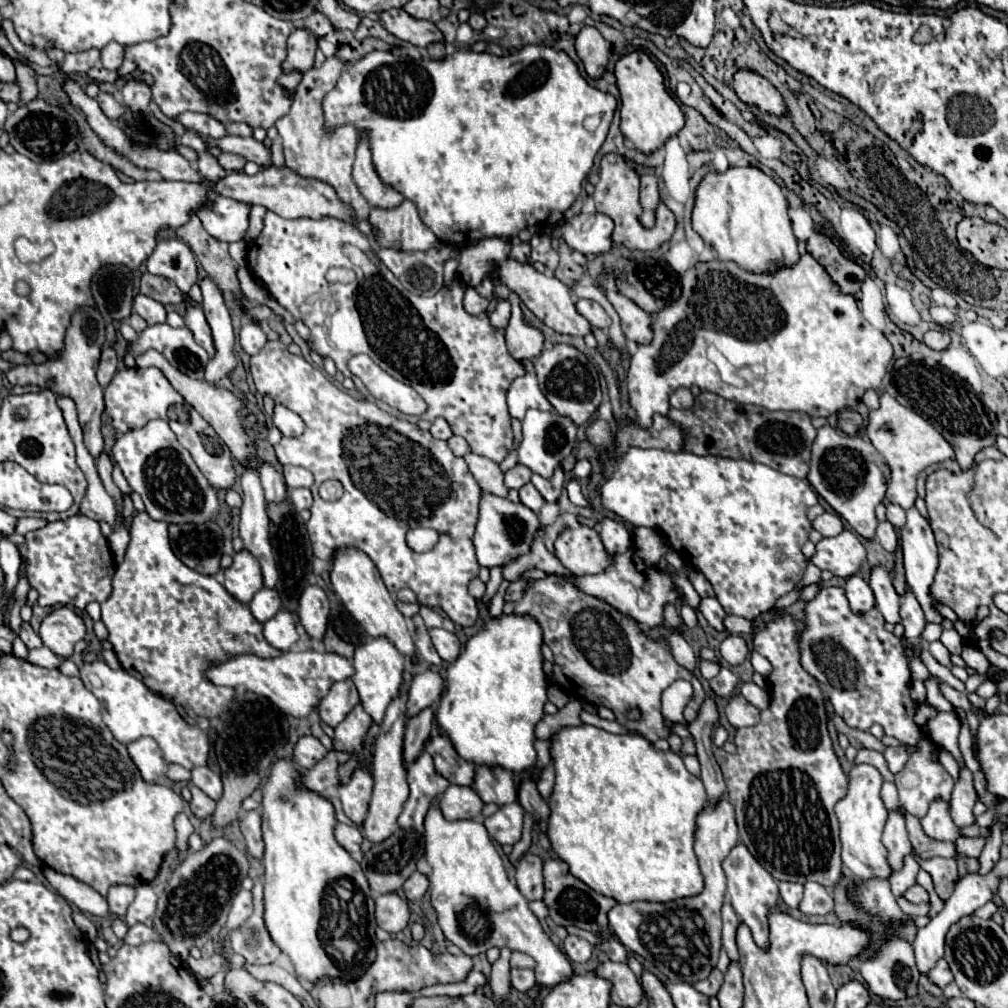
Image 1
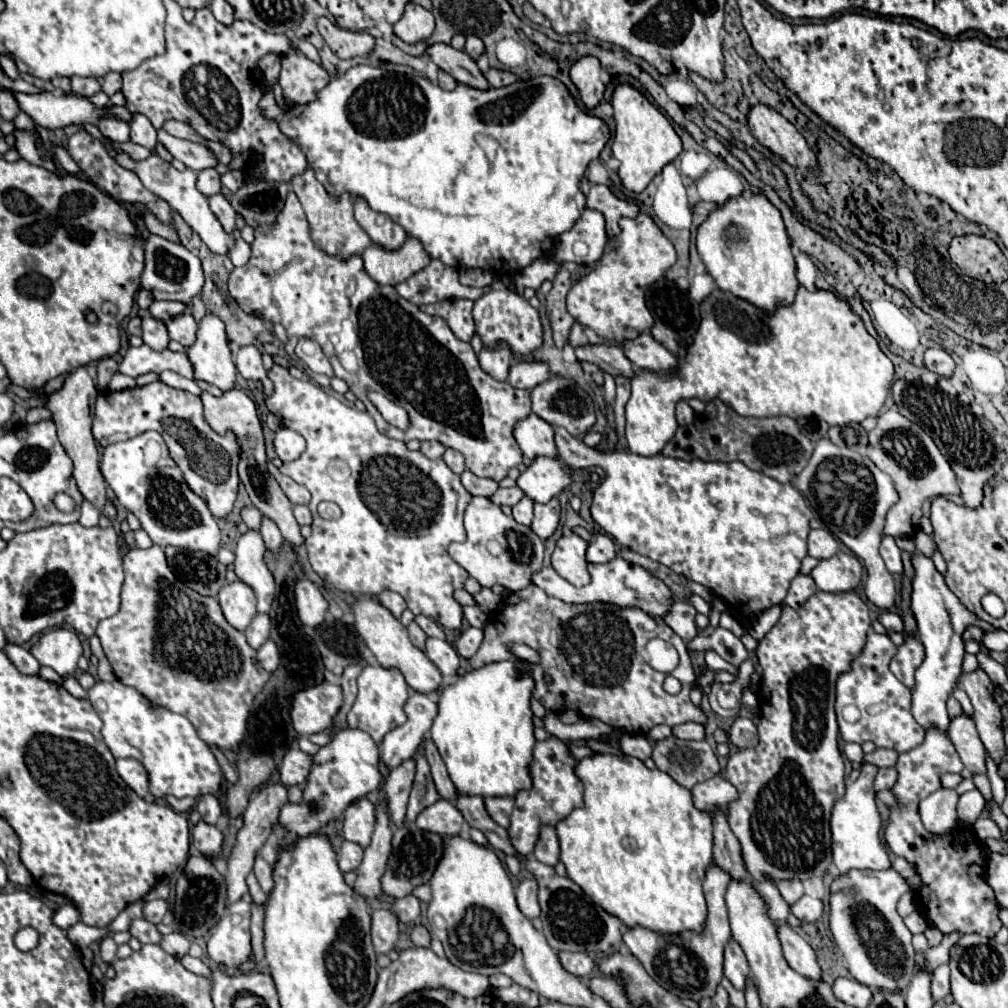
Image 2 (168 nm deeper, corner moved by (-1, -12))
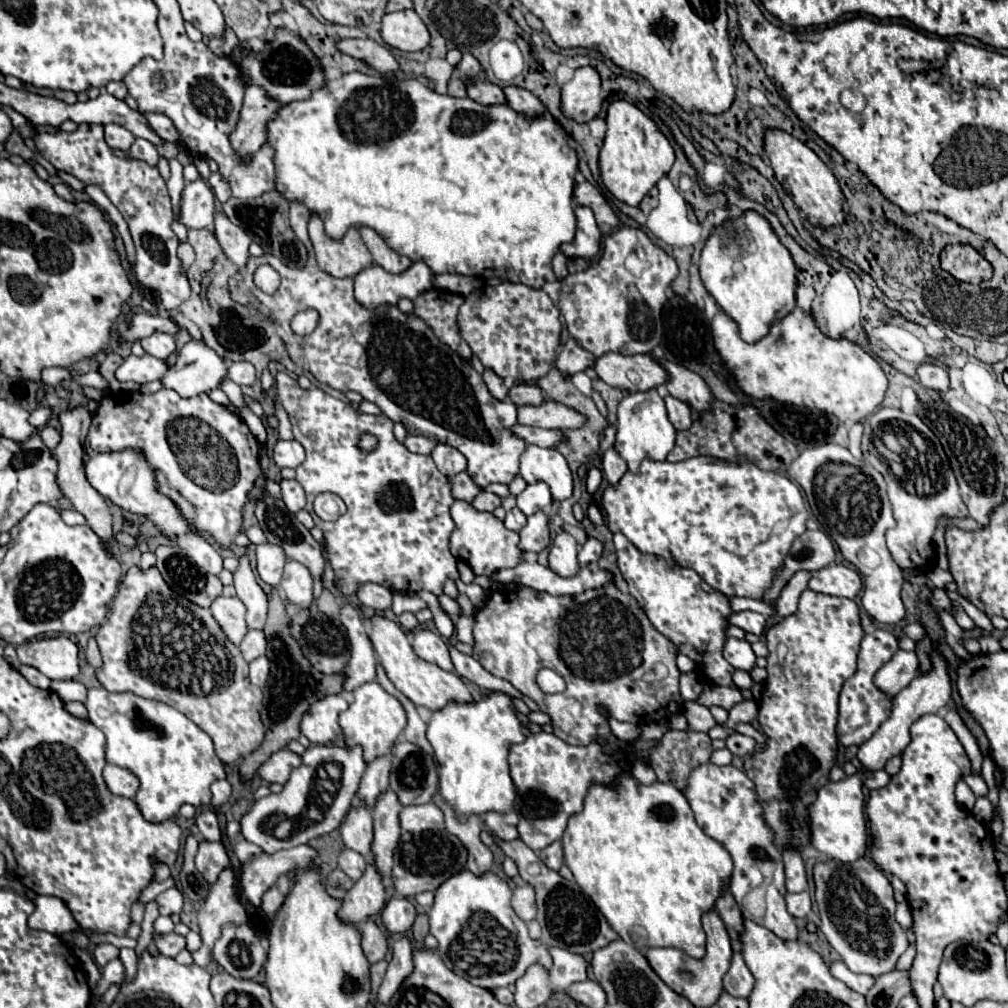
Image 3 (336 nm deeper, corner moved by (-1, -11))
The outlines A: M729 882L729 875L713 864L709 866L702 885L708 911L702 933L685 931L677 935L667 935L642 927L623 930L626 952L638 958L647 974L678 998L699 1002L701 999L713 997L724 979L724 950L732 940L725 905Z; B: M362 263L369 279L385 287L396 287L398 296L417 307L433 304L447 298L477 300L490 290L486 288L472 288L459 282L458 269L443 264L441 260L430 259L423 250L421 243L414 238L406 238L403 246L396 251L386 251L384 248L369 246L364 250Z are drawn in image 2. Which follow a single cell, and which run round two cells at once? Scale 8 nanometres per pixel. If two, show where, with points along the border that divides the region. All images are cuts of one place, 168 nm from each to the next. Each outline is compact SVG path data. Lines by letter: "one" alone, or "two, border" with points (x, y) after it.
A: one
B: two, border (430, 259), (425, 267), (395, 286)

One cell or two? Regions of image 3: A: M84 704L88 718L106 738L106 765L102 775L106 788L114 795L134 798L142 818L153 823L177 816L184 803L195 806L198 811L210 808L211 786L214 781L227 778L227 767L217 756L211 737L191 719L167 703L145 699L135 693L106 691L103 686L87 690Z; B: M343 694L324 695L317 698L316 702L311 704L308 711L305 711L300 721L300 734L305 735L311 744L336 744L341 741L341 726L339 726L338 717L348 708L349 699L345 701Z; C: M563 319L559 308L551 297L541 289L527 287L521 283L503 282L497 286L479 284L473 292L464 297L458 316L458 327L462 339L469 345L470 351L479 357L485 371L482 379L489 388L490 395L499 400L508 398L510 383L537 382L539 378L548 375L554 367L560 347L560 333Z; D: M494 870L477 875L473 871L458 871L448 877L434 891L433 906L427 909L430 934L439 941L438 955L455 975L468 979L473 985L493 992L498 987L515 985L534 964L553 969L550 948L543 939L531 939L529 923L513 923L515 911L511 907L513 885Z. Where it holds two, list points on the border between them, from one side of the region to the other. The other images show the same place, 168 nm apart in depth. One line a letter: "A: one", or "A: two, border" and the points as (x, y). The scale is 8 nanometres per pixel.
A: two, border (106, 763), (124, 766), (134, 774), (137, 778), (134, 797)
B: one
C: two, border (486, 368), (488, 367), (509, 383)
D: one

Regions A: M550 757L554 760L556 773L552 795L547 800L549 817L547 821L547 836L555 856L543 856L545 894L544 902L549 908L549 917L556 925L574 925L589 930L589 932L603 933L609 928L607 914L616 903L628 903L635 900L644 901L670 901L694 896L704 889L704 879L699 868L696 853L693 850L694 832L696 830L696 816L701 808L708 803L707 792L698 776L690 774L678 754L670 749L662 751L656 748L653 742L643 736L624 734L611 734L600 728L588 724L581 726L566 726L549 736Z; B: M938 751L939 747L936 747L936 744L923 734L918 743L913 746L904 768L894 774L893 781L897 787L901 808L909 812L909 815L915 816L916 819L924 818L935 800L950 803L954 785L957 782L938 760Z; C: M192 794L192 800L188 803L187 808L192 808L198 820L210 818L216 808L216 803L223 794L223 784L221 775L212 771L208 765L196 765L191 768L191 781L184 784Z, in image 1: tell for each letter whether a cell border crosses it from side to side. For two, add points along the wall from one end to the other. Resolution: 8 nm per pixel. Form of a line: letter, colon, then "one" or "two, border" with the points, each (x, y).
A: two, border (555, 856), (558, 856), (568, 866), (569, 871), (591, 889), (608, 895), (616, 902)
B: one
C: two, border (190, 781), (203, 791), (216, 801)

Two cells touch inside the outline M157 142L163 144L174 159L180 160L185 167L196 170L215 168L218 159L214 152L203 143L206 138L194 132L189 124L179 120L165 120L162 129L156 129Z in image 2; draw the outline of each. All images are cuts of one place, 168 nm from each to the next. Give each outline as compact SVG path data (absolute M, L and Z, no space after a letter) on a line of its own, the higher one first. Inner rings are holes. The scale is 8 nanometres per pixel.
M165 120L162 124L162 129L168 132L170 136L175 136L176 138L181 138L183 140L190 140L190 142L195 142L203 144L206 138L199 136L197 132L194 132L193 128L189 127L189 124L179 120Z
M156 129L156 133L157 142L163 144L169 154L174 159L180 160L180 162L185 164L185 167L192 168L199 173L203 169L215 168L218 164L218 159L214 152L203 144L170 136L163 129Z

